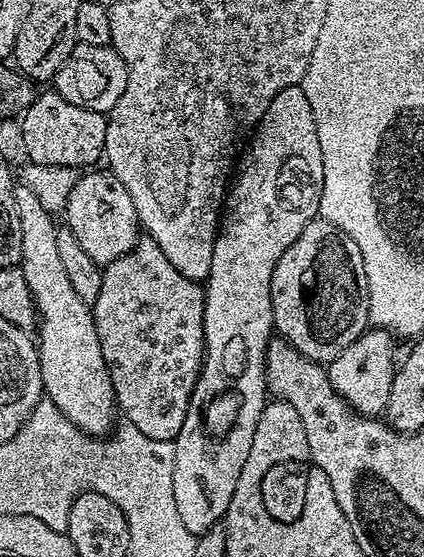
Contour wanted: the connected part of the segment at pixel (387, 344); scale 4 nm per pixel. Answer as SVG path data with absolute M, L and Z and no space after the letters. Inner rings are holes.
M376 326L370 327L361 333L359 338L355 338L355 342L351 342L351 346L347 346L340 352L334 360L328 361L327 371L329 373L329 381L333 389L336 390L338 396L354 408L362 416L380 417L389 406L389 391L393 385L393 375L395 371L395 360L393 364L393 340L384 328Z

